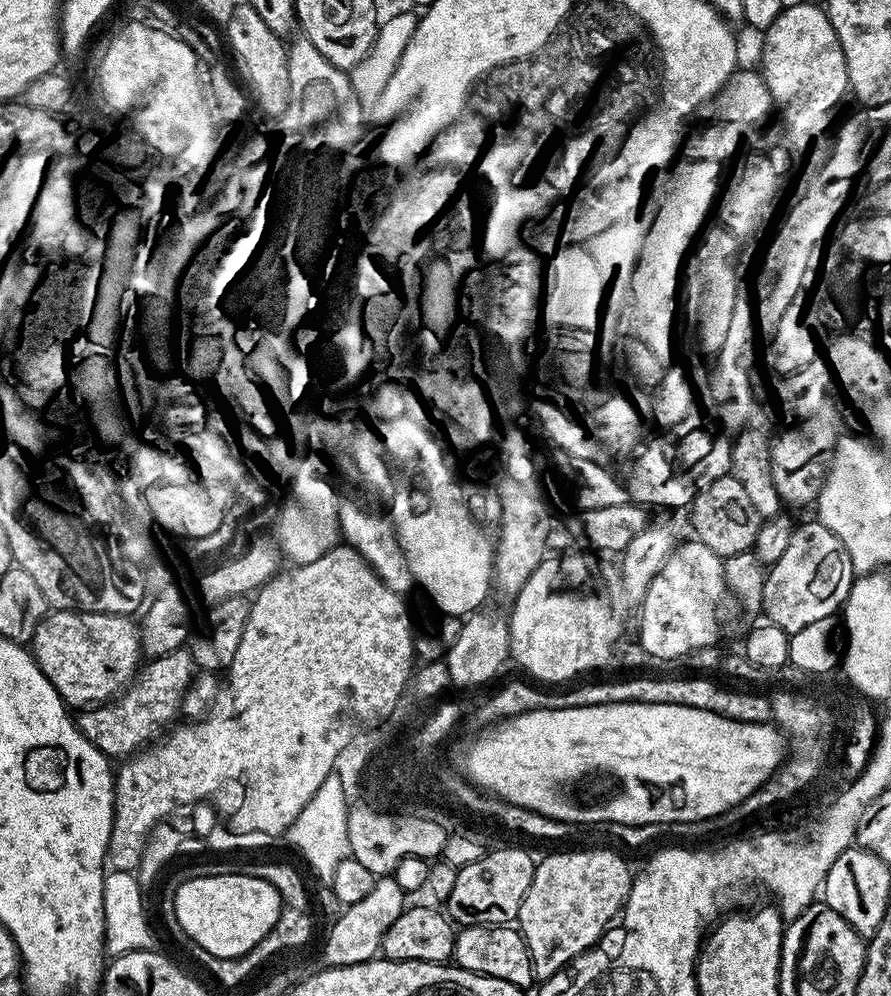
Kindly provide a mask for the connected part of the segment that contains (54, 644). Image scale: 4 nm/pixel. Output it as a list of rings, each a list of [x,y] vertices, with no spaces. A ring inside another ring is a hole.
[[[49,611],[34,634],[30,651],[65,705],[90,708],[119,696],[132,683],[142,664],[140,629],[134,621],[132,616],[105,612]]]

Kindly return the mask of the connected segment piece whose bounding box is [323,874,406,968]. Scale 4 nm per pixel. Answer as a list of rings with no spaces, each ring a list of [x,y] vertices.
[[[395,875],[379,877],[366,898],[362,898],[357,904],[347,905],[343,909],[344,913],[333,922],[332,929],[324,940],[323,963],[341,968],[373,959],[381,951],[386,930],[404,913],[406,907],[404,898],[406,891],[400,887]]]

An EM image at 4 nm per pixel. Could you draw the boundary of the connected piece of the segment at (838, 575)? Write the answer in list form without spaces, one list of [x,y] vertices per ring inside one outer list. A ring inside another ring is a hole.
[[[812,518],[809,524],[797,523],[792,529],[790,546],[786,546],[782,558],[767,569],[764,578],[764,607],[767,623],[777,624],[789,634],[818,622],[818,618],[836,616],[848,599],[854,573],[846,546],[819,519]]]

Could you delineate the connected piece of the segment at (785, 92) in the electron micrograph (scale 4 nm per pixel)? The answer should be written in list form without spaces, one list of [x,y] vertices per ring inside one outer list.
[[[789,3],[763,36],[762,75],[775,107],[804,128],[827,129],[832,111],[850,92],[846,58],[827,11],[821,5]]]

